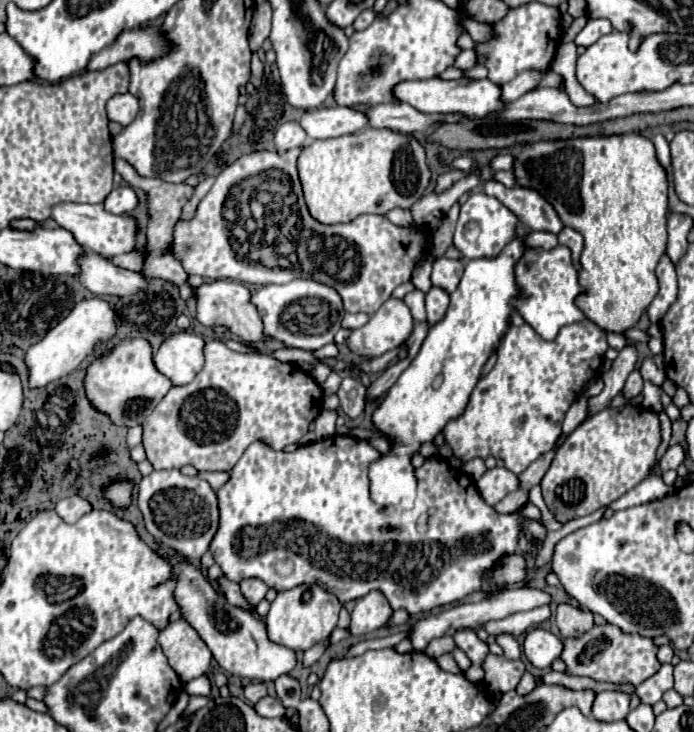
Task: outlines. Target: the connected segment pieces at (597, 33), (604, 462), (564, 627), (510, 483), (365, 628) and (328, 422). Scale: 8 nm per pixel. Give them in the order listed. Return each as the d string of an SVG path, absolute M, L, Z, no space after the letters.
M590 19L588 25L576 35L574 43L578 47L590 47L592 43L596 43L606 33L612 33L612 25L608 21L604 21L604 19Z
M644 407L604 409L574 429L542 477L542 497L556 521L566 523L590 515L636 487L650 475L660 475L656 451L662 443L658 413Z
M564 603L564 605L558 605L556 625L564 639L568 639L568 637L574 639L574 637L580 637L586 631L590 631L594 627L594 619L592 619L592 613L572 607L570 603Z
M492 467L476 481L478 493L484 497L488 505L496 505L504 499L512 489L516 489L516 475L506 467Z
M370 591L366 597L356 601L354 611L350 613L350 633L364 635L384 627L392 617L392 607L380 591Z
M326 409L316 417L314 433L316 433L318 441L326 439L326 437L332 437L336 433L336 417L338 417L336 411L326 411Z

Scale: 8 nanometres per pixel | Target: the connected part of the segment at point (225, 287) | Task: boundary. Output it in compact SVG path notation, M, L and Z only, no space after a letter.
M228 279L204 281L196 289L196 319L204 327L224 325L232 335L240 337L248 345L270 341L270 337L264 335L262 319L260 319L256 307L250 303L250 289L244 283L236 283L236 281L228 281Z

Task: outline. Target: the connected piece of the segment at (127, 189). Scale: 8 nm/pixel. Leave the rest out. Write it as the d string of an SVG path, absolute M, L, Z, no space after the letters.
M130 185L116 187L108 195L108 201L104 201L104 207L114 215L130 215L138 207L138 195Z

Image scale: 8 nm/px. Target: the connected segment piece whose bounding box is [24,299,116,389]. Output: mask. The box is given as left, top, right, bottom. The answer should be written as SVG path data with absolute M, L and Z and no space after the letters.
M84 299L80 301L66 319L62 319L52 331L44 335L36 345L26 351L24 363L28 369L28 387L44 389L52 381L72 373L92 351L98 341L110 339L114 335L114 313L112 307L102 299Z

